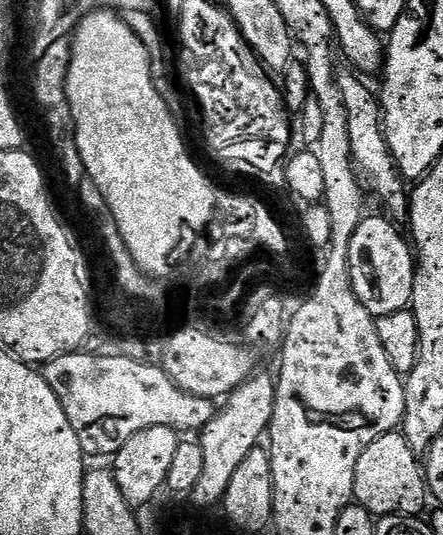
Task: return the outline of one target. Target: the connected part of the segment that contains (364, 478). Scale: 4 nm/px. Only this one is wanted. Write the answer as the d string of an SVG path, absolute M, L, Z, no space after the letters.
M384 433L375 443L371 443L359 455L359 463L355 467L355 483L353 484L353 501L362 505L374 518L396 517L398 515L417 515L422 511L425 501L427 502L427 486L425 483L425 471L419 454L411 451L407 439L400 433Z

